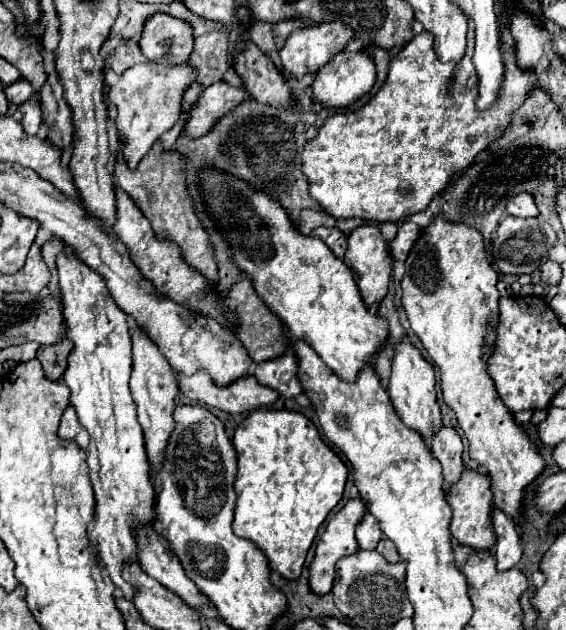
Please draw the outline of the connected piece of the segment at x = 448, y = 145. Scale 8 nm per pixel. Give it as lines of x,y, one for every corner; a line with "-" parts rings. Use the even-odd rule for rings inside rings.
506,19
500,25
502,31
502,53
506,65
506,79
502,85
500,101
486,109
484,113
476,111
476,83
472,81
472,55
474,55
474,33
468,31
468,47
464,61
458,65
458,75
454,77
454,95
446,95
446,79
454,73
450,63
440,63
432,49
432,39
428,31
418,33
398,55
392,57
386,83
378,89
378,93
360,109
350,113
336,113
324,121
318,129
318,135
310,139
302,151
302,173
308,179
310,197
334,219
362,219
376,223
396,223
414,213
420,213
428,207
428,203
442,193
452,177
466,167
470,167
478,153
482,153
490,141
494,141
510,121
512,111
516,111
524,99
528,97
534,75
516,65
514,41
508,33

